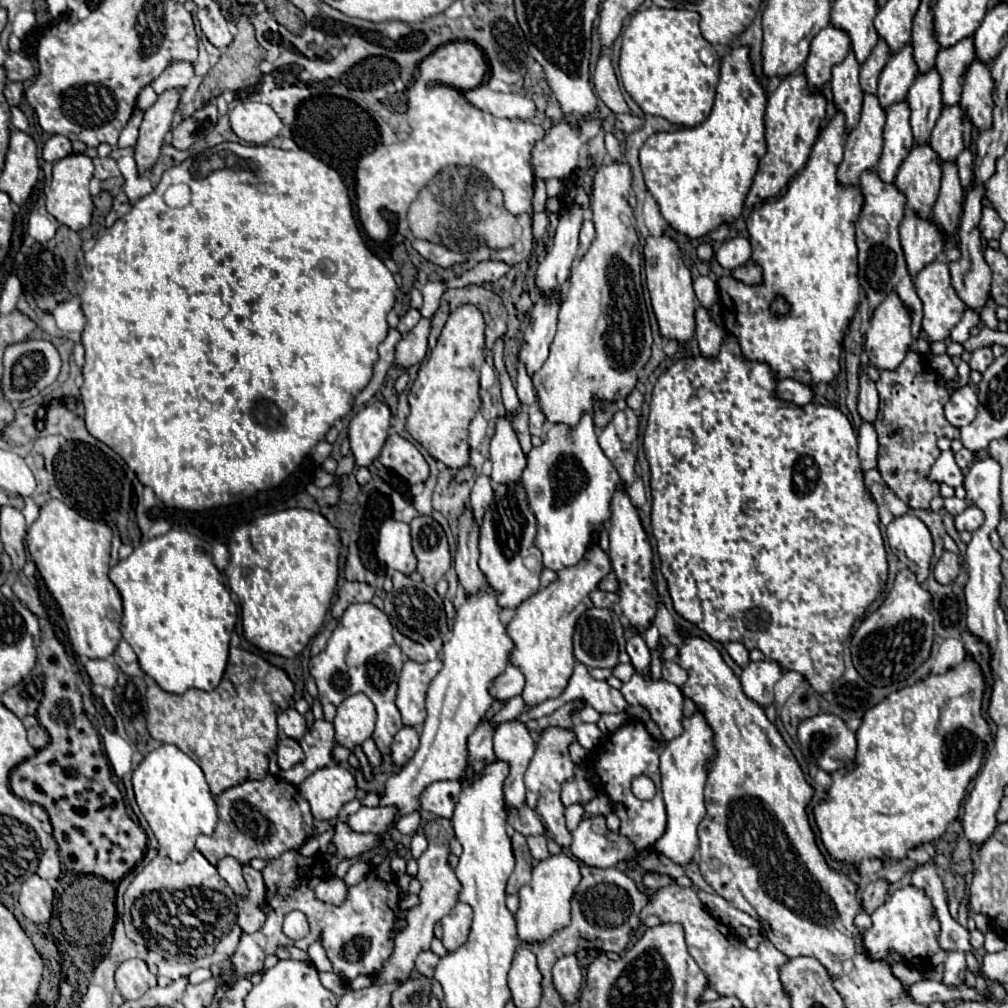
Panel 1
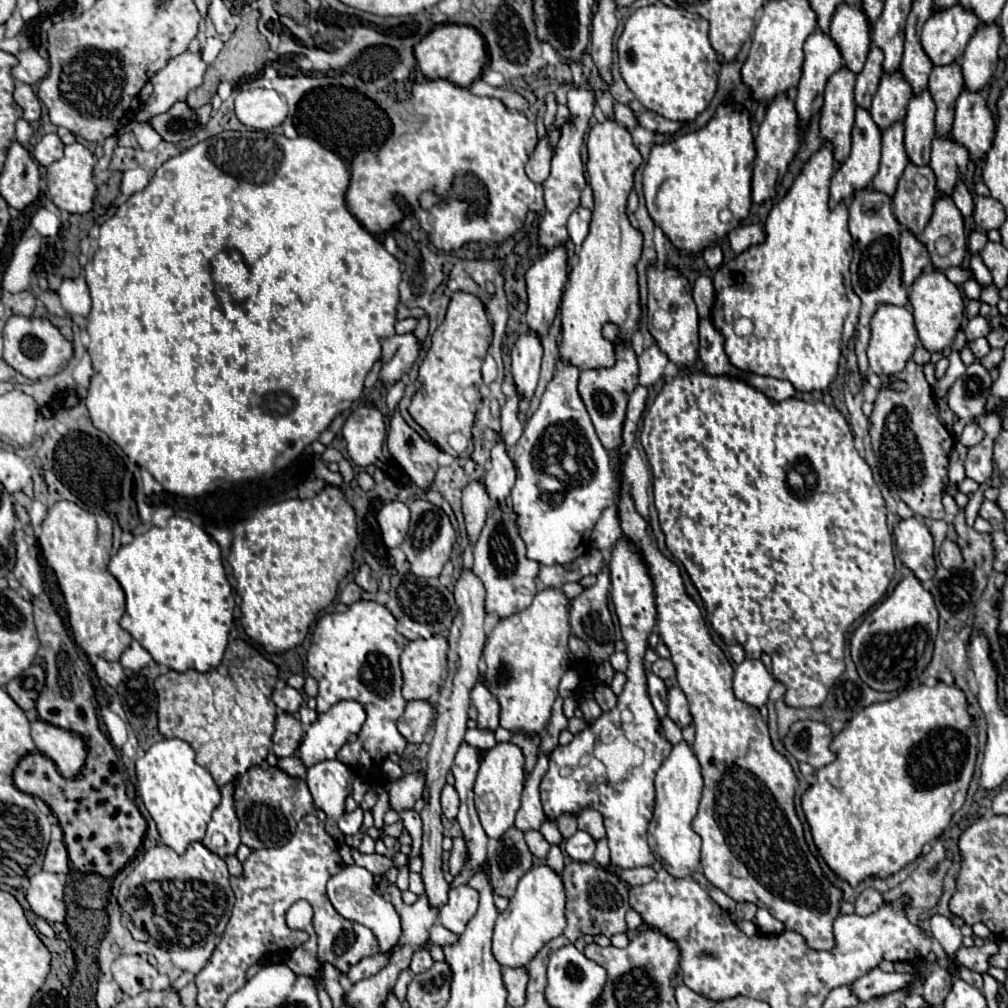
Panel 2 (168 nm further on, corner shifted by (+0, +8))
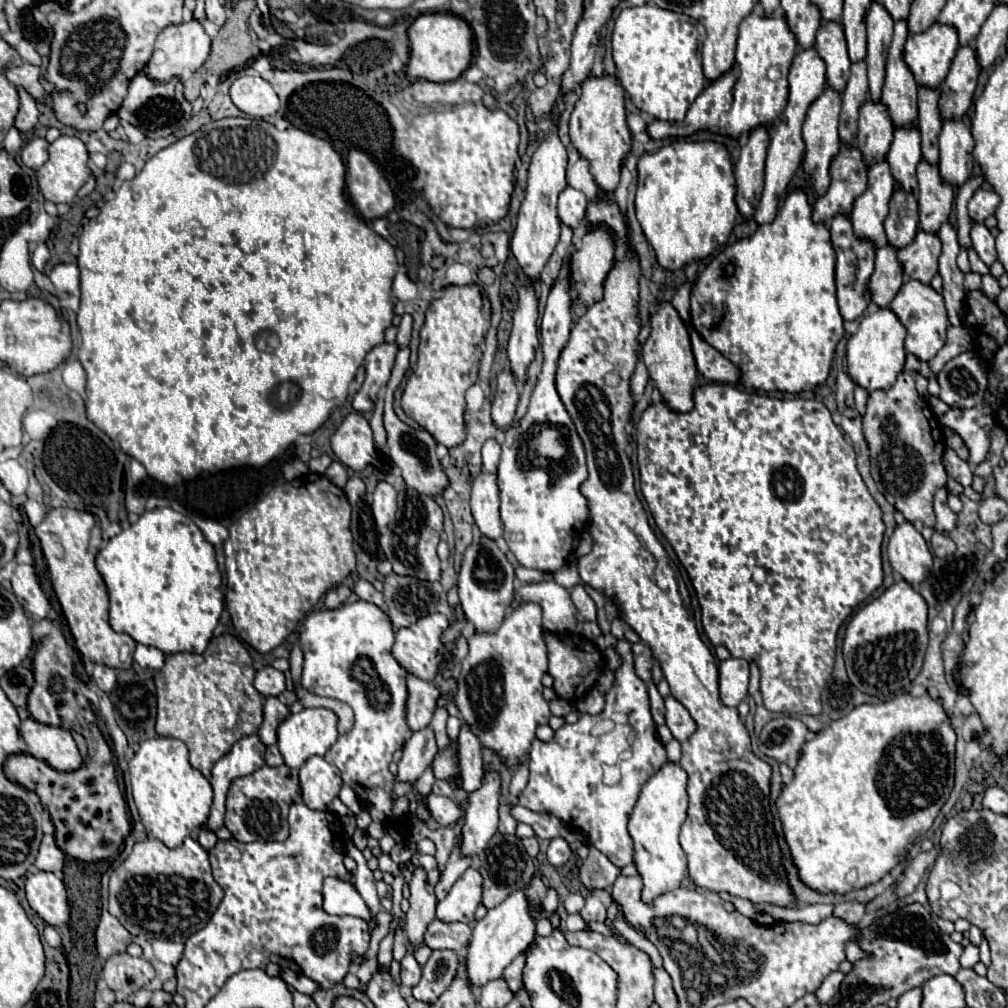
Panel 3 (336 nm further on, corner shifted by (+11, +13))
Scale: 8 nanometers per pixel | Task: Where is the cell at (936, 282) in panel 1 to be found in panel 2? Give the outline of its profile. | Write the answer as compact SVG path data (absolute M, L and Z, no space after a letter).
M926 268L920 274L920 278L916 278L916 282L910 286L910 308L914 314L920 344L926 350L930 352L944 350L954 342L954 336L960 330L964 318L964 300L958 286L954 286L952 282L948 282L948 278L944 278L944 272L936 268Z

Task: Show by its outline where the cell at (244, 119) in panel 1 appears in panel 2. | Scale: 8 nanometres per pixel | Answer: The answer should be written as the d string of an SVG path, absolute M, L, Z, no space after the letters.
M244 90L236 96L236 116L252 130L272 130L284 122L286 114L288 106L274 90Z

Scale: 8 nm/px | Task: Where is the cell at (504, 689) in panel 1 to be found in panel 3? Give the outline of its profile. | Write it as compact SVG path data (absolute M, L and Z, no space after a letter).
M463 725L459 733L459 761L461 761L461 779L463 779L461 787L465 793L473 793L473 789L481 787L483 761L481 761L481 743L469 731L467 725Z

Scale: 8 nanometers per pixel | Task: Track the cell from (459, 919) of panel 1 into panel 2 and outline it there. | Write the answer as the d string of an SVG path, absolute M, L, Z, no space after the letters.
M458 886L450 890L448 902L440 908L440 922L454 934L462 934L468 920L478 910L478 892L470 886Z

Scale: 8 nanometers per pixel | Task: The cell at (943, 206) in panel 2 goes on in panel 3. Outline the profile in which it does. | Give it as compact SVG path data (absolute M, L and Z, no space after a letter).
M919 231L915 241L897 251L901 269L907 279L917 279L925 285L931 283L937 273L937 259L941 255L941 241L933 233Z

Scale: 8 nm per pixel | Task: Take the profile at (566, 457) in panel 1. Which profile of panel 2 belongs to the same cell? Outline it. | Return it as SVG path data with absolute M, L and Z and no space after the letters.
M558 362L552 382L548 384L542 402L534 416L524 426L522 438L508 450L516 464L516 484L512 488L512 506L518 514L520 536L526 542L528 558L538 564L570 564L590 548L590 534L600 518L602 510L614 504L614 472L610 468L610 456L596 436L588 410L576 390L580 370Z

